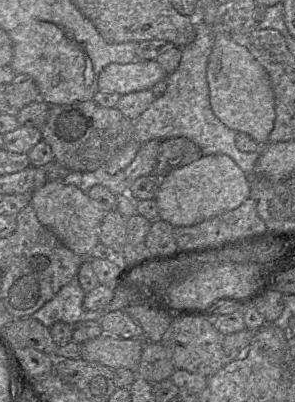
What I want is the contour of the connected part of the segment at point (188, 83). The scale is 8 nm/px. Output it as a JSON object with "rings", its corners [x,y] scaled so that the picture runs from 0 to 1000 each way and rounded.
{"rings":[[[664,45],[661,57],[661,97],[651,107],[620,119],[610,119],[614,149],[600,172],[566,187],[566,192],[559,194],[566,206],[566,221],[559,231],[549,239],[525,244],[505,269],[492,274],[458,301],[458,326],[451,346],[485,358],[515,346],[549,351],[573,343],[631,341],[654,351],[678,368],[688,386],[763,383],[783,391],[834,433],[851,470],[851,443],[868,438],[864,408],[881,388],[885,363],[878,376],[854,381],[814,376],[803,368],[797,351],[803,328],[790,321],[773,318],[725,284],[712,261],[712,226],[702,204],[702,159],[725,104],[725,77],[712,62],[668,50]]]}

